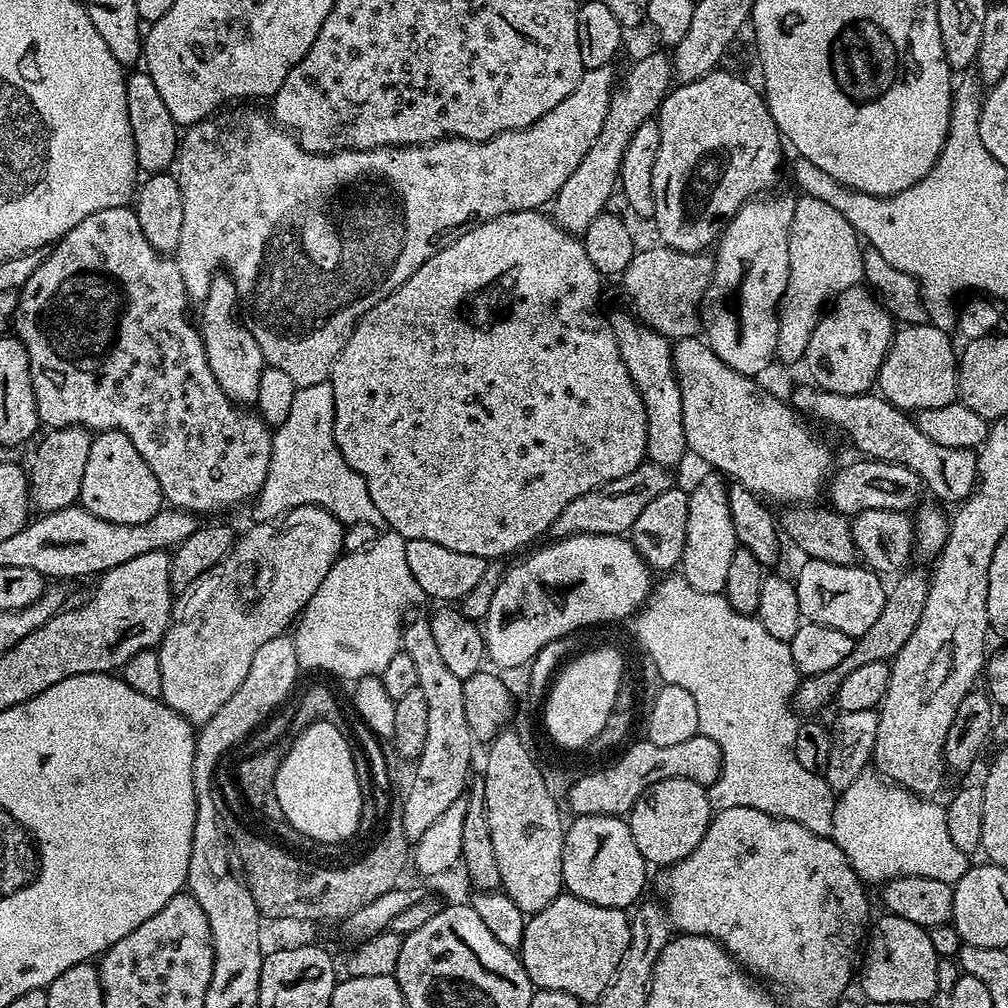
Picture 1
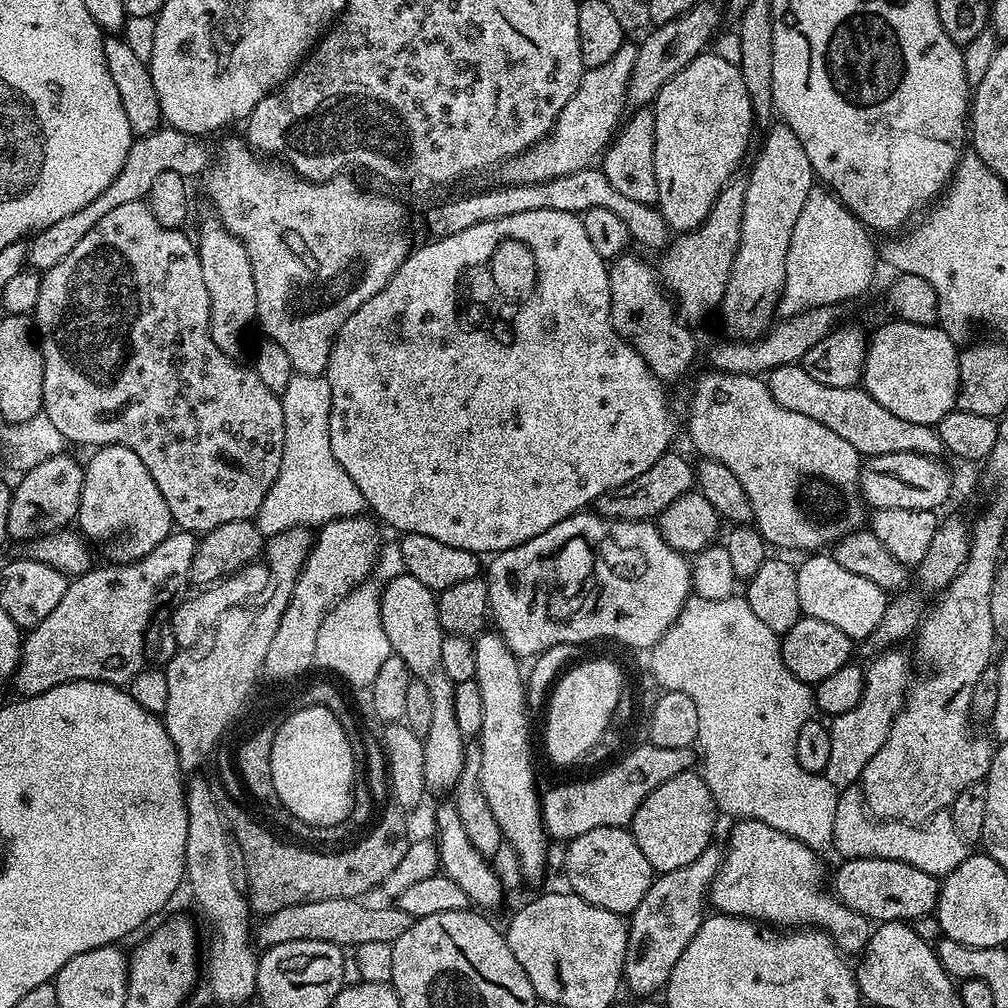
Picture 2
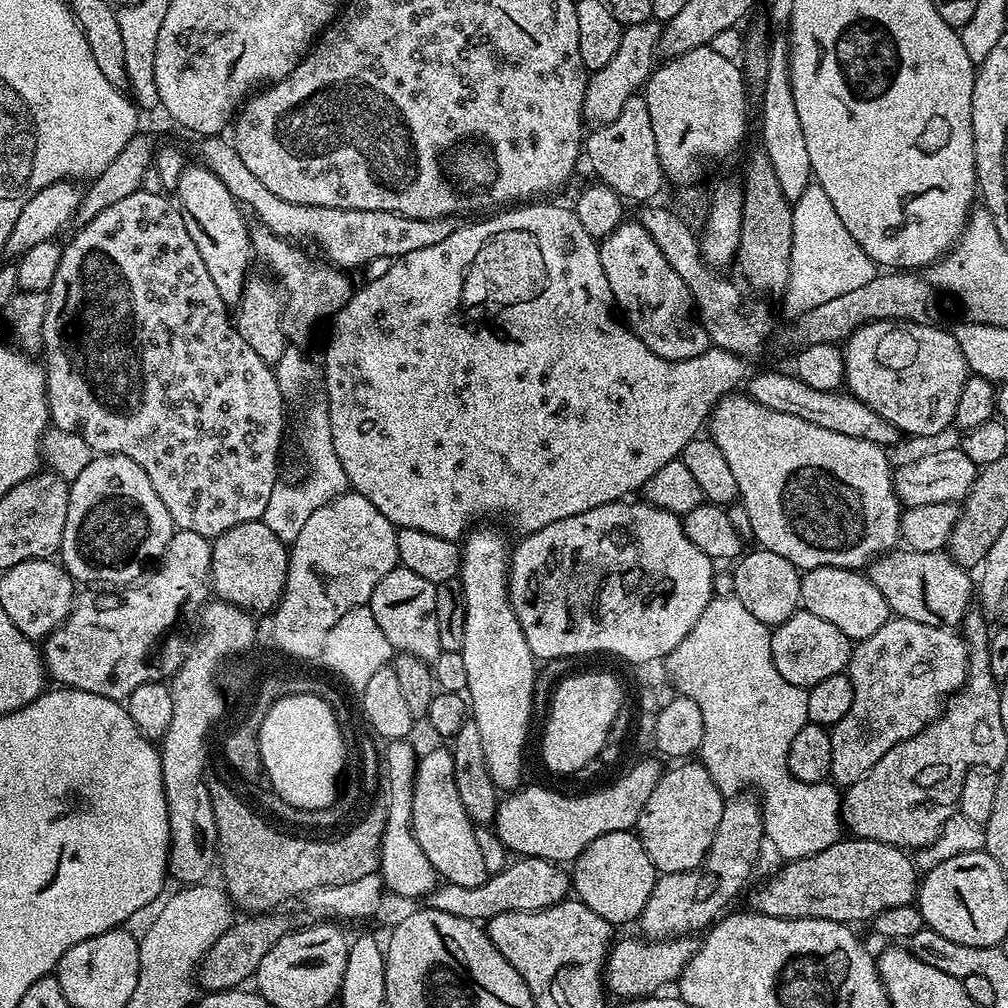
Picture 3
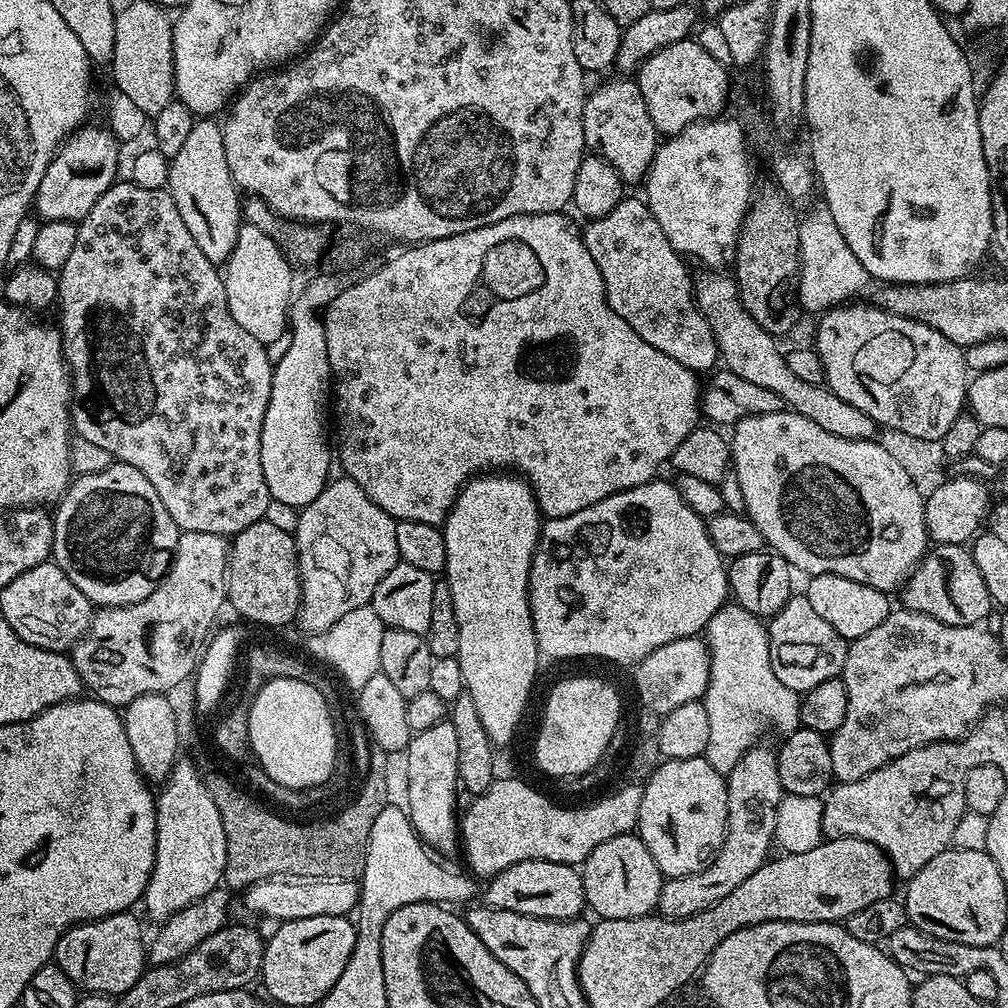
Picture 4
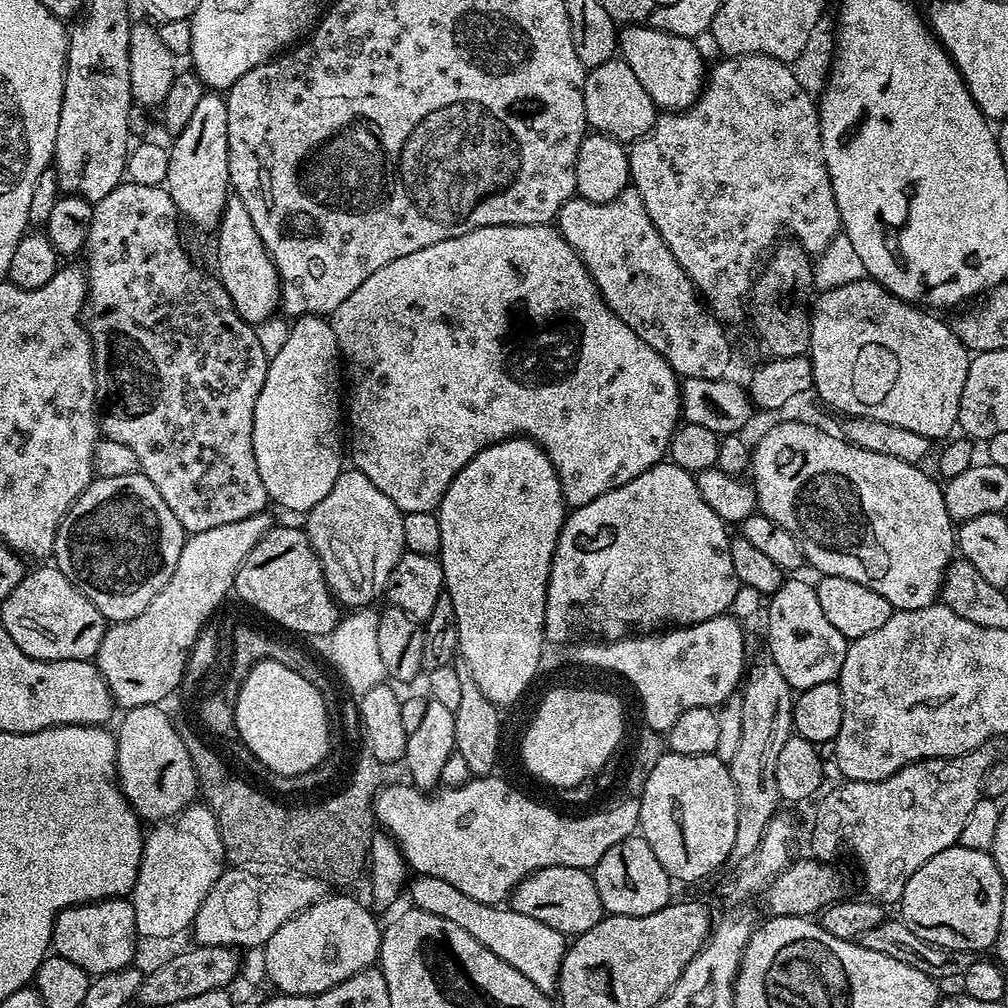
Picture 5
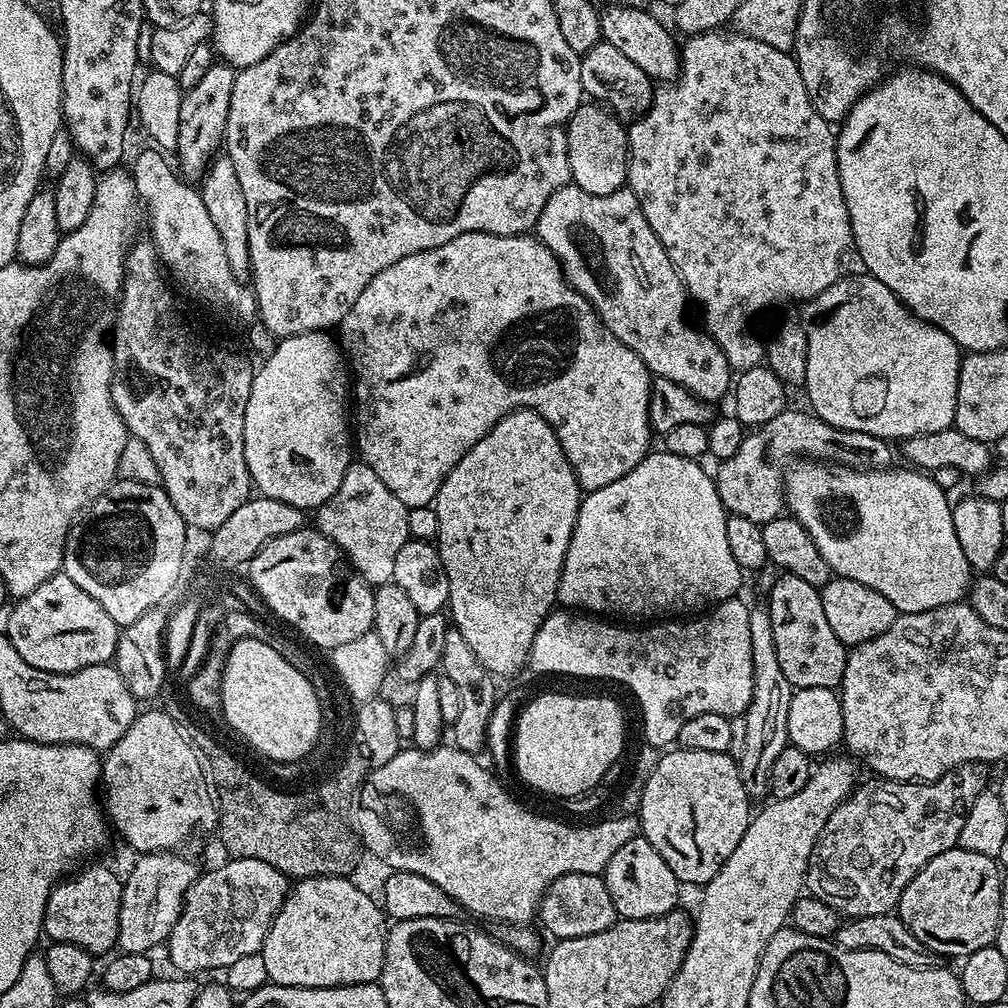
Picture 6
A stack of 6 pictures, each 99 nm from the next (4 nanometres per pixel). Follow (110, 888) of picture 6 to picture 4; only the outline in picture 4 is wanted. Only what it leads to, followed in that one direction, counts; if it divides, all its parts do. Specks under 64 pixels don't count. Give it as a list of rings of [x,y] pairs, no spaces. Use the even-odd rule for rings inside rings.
[[[132,910],[110,914],[101,920],[75,924],[73,928],[66,929],[60,935],[54,962],[77,989],[84,992],[101,992],[107,996],[119,998],[130,990],[130,986],[134,986],[134,982],[138,982],[140,975],[146,971],[146,936],[144,940],[144,928],[140,925],[136,914]]]

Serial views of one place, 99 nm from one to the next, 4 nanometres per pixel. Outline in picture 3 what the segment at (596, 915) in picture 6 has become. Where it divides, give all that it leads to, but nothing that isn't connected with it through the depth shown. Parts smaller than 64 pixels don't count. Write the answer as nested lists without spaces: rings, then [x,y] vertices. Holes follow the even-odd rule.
[[[537,856],[513,859],[509,868],[493,871],[482,886],[454,886],[440,882],[426,897],[427,907],[442,910],[442,914],[454,914],[477,922],[493,920],[498,914],[507,912],[537,912],[569,899],[570,876],[559,863],[543,860]]]

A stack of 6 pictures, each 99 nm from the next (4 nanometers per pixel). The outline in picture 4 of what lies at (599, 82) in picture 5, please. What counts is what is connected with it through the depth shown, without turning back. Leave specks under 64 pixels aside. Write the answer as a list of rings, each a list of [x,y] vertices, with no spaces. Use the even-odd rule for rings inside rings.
[[[620,78],[624,80],[608,80],[601,88],[596,88],[587,93],[584,98],[584,117],[582,130],[584,131],[584,147],[591,155],[600,156],[624,179],[625,185],[639,185],[652,166],[656,158],[658,147],[658,133],[654,122],[650,122],[650,110],[646,110],[646,98],[642,98],[642,90],[635,79]]]

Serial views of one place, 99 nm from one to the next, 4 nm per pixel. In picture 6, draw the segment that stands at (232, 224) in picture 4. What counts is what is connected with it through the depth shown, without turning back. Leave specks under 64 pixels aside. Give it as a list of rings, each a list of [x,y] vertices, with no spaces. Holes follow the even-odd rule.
[[[217,62],[206,70],[203,78],[198,78],[198,86],[187,89],[183,93],[181,102],[181,122],[178,128],[177,146],[174,151],[175,159],[178,161],[178,168],[189,181],[196,182],[208,171],[208,165],[221,151],[224,143],[224,131],[226,130],[226,118],[230,114],[230,90],[234,90],[234,78],[237,69],[223,63]]]

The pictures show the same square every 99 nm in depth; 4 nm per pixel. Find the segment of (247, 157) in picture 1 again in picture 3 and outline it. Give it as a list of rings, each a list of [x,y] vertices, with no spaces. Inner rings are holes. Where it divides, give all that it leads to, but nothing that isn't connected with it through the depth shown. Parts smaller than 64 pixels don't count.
[[[653,19],[625,27],[622,42],[618,42],[618,50],[614,58],[610,58],[610,62],[606,62],[602,70],[589,75],[582,115],[585,121],[593,125],[614,122],[614,118],[618,118],[618,114],[622,112],[622,106],[626,106],[628,99],[643,89],[658,60],[656,47],[660,41],[660,30],[661,25]],[[253,227],[250,235],[253,253],[257,257],[264,256],[265,262],[272,267],[271,275],[286,293],[286,316],[290,321],[291,331],[293,328],[296,332],[304,332],[315,320],[326,319],[327,321],[335,317],[336,313],[342,310],[342,306],[346,306],[346,302],[352,297],[354,291],[354,283],[352,284],[351,278],[348,277],[351,275],[347,271],[320,258],[311,260],[304,253],[307,251],[303,247],[297,246],[291,240],[283,240],[280,236],[275,236],[269,228]],[[286,291],[288,291],[288,296]]]

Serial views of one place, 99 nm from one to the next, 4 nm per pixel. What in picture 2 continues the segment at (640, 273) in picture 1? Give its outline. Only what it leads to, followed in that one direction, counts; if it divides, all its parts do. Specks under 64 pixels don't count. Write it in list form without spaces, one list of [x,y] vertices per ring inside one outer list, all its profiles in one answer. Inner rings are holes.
[[[747,175],[731,176],[724,183],[708,217],[690,232],[677,235],[659,253],[658,275],[661,284],[678,301],[678,312],[685,321],[700,320],[708,311],[720,303],[726,282],[730,276],[730,266],[740,241],[742,206],[748,185]]]

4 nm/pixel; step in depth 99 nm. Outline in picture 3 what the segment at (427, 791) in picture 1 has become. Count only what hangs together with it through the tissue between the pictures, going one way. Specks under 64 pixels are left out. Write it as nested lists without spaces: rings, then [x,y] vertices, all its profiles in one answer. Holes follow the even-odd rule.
[[[397,566],[374,586],[374,594],[366,607],[374,614],[374,622],[386,634],[386,642],[397,652],[409,652],[426,661],[434,661],[440,653],[438,642],[438,618],[436,617],[436,585],[426,578]]]

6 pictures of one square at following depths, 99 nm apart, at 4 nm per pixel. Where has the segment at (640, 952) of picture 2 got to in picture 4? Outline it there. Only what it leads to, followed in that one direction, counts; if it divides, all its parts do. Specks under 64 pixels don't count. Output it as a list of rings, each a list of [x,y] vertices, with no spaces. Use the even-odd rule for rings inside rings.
[[[758,742],[726,774],[728,781],[728,817],[726,834],[716,857],[700,872],[689,876],[673,876],[665,879],[660,895],[658,912],[670,920],[681,920],[698,914],[714,902],[726,898],[730,890],[735,890],[754,870],[758,870],[769,859],[768,851],[774,848],[776,819],[780,805],[786,795],[778,778],[776,753],[773,745]]]

